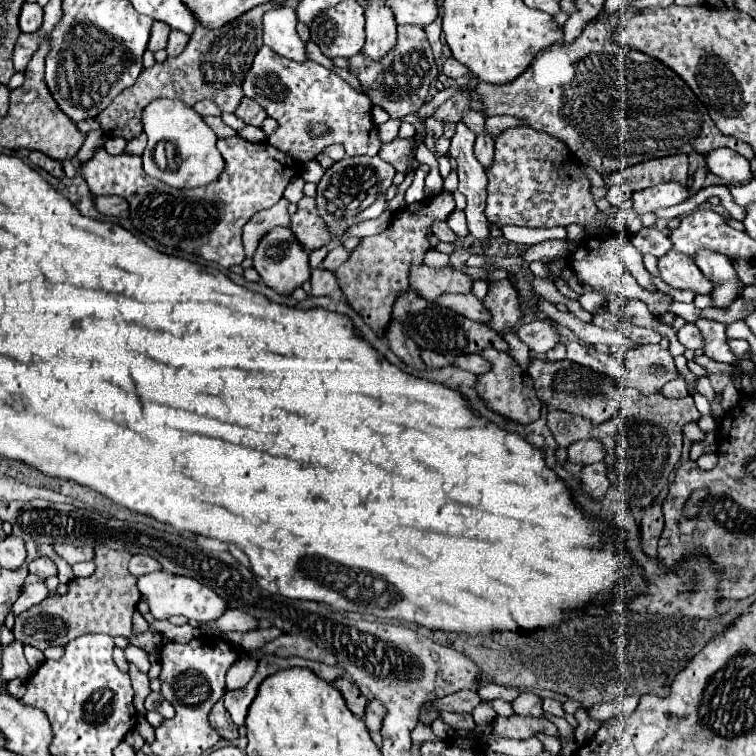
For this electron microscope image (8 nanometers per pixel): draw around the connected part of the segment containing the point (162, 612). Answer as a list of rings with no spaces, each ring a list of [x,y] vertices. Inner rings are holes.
[[[164,570],[160,572],[150,572],[138,578],[138,590],[140,594],[148,600],[150,604],[150,612],[156,620],[168,620],[174,614],[182,614],[190,620],[198,620],[198,622],[212,622],[216,618],[220,618],[226,610],[228,604],[224,598],[220,598],[214,590],[206,588],[204,584],[200,584],[194,578],[186,578],[186,576],[176,576],[176,574],[168,574]]]

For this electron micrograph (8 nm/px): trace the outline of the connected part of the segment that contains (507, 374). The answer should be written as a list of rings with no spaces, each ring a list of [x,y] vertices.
[[[486,348],[480,352],[480,356],[484,360],[488,360],[492,366],[486,374],[478,374],[478,382],[476,382],[476,392],[482,398],[482,402],[486,404],[486,408],[500,414],[502,418],[506,418],[510,422],[518,422],[518,424],[534,422],[540,416],[542,402],[538,400],[536,390],[534,390],[528,374],[522,372],[520,366],[506,352]]]

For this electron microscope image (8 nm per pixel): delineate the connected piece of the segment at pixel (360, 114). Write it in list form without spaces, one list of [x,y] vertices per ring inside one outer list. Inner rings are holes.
[[[262,46],[242,80],[242,90],[246,98],[256,100],[278,122],[278,130],[268,136],[268,142],[286,154],[294,154],[300,164],[310,162],[330,144],[342,144],[346,156],[376,156],[382,146],[378,126],[372,122],[370,100],[322,64],[312,60],[304,64],[290,62]],[[312,122],[326,122],[332,132],[322,138],[310,138],[308,126]]]

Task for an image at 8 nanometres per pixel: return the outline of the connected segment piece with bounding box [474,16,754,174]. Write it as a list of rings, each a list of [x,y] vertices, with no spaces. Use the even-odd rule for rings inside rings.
[[[608,16],[598,22],[588,22],[582,34],[572,44],[544,48],[532,62],[532,66],[508,86],[490,86],[480,82],[476,84],[474,92],[482,98],[484,116],[514,116],[522,120],[524,126],[562,140],[572,154],[576,154],[598,174],[622,172],[634,164],[680,152],[704,154],[712,148],[730,148],[746,160],[754,158],[754,152],[746,142],[734,140],[714,126],[706,106],[700,104],[686,82],[682,82],[682,78],[676,78],[676,74],[668,66],[662,66],[662,62],[654,62],[654,58],[642,52],[618,46],[614,42],[614,26]]]

